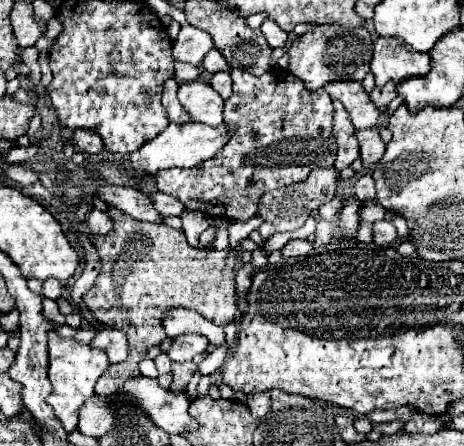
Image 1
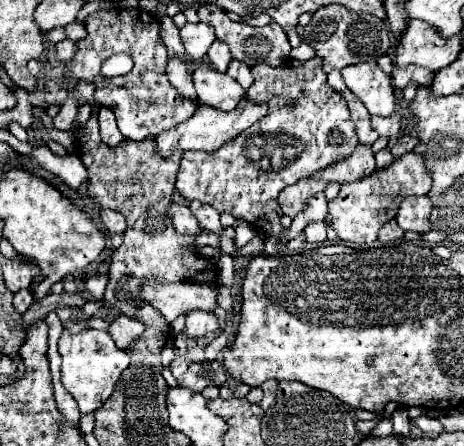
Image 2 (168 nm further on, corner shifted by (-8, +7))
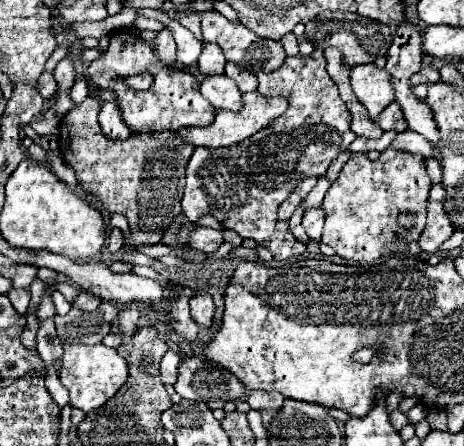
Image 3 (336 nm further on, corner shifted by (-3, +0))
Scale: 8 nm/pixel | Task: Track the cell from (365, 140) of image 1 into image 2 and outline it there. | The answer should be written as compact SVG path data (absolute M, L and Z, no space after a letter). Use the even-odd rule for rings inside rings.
M392 113L390 117L372 117L370 123L372 123L372 129L378 131L380 137L388 137L388 135L398 135L400 133L402 117L398 113Z

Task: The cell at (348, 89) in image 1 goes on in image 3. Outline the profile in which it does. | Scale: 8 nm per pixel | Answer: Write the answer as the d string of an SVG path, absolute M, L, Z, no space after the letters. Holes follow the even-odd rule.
M359 64L359 68L353 68L351 86L359 102L367 106L371 118L375 118L395 100L391 74L387 70L377 68L375 64Z

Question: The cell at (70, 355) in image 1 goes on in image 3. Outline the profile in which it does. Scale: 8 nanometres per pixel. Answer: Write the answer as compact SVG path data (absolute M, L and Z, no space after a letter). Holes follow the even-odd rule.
M65 344L65 352L61 358L61 384L69 390L71 406L83 412L97 410L109 398L117 394L117 390L127 382L129 370L127 362L119 356L115 348L107 348L105 344L83 346L83 344Z

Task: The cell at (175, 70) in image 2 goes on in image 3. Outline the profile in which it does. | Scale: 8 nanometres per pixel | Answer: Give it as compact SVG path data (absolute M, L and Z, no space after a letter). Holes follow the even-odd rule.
M163 28L159 34L157 34L157 40L153 42L155 46L155 52L157 56L163 60L163 62L175 62L175 40L171 36L171 30L169 28Z

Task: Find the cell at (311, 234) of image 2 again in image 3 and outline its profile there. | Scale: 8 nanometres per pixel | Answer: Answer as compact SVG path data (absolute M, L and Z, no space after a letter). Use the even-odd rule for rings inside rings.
M309 208L303 216L303 222L301 226L307 230L309 238L313 242L319 242L321 240L321 230L323 230L323 220L325 220L325 212L323 208Z

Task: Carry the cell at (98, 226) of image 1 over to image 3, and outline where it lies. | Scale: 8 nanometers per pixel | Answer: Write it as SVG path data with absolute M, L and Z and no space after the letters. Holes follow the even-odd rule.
M113 228L111 234L109 234L109 240L107 240L107 248L111 254L117 254L121 248L123 248L123 234L119 228Z

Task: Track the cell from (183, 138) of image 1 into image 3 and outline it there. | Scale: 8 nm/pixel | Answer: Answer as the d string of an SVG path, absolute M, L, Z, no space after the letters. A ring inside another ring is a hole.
M259 92L243 94L243 102L245 102L245 106L239 112L219 110L213 124L203 126L203 128L181 128L177 134L185 143L195 144L195 146L207 146L207 148L231 146L231 144L237 144L237 142L253 136L261 128L267 128L267 124L271 124L277 116L281 116L287 110L287 100L285 98L279 98L279 96L269 98L269 96L261 96Z

